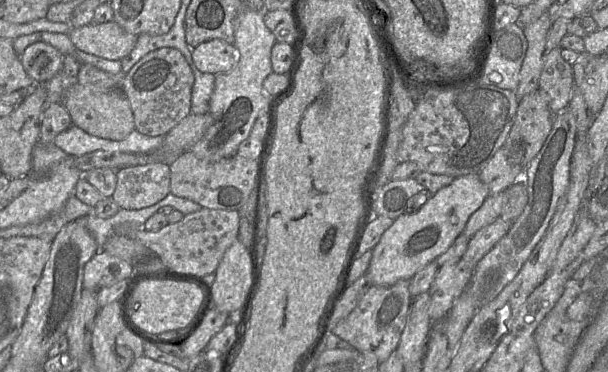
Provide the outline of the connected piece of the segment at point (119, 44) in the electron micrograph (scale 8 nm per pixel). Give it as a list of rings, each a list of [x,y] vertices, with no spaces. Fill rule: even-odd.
[[[113,20],[101,24],[91,22],[71,29],[68,36],[77,50],[107,60],[121,60],[127,56],[138,38]]]

